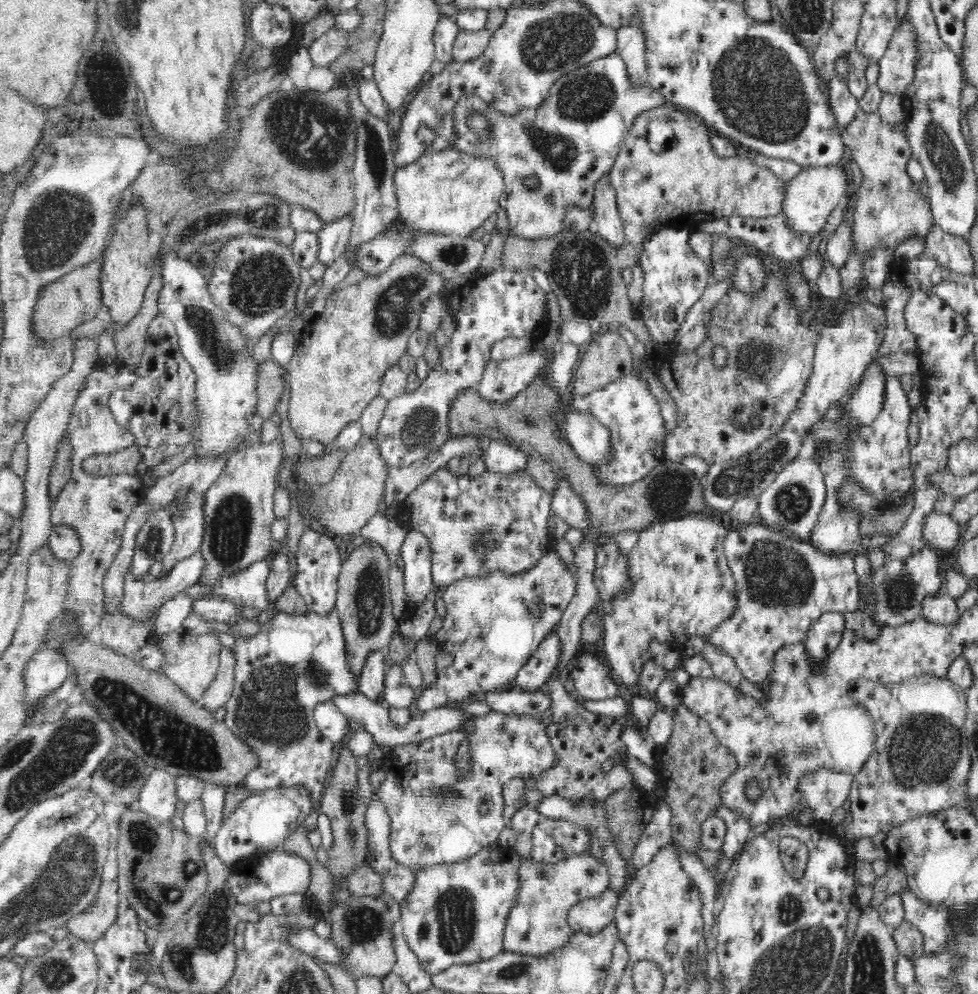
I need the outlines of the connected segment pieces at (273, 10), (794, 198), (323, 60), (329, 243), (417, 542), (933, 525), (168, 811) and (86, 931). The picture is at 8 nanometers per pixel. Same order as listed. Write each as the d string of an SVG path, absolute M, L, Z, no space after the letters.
M260 2L250 14L250 40L255 48L275 50L295 39L290 16L278 6Z
M834 165L829 167L803 167L795 179L789 183L783 211L790 217L798 231L812 232L814 235L824 232L830 212L838 205L849 200L848 174L844 168Z
M334 27L321 32L306 47L306 53L310 57L310 64L326 69L326 66L332 60L336 60L338 54L347 45L350 45L351 35Z
M352 218L340 219L334 224L328 224L316 233L316 262L329 269L337 260L344 255L344 250L351 242L353 230Z
M415 528L409 529L400 554L406 563L403 578L411 605L424 601L424 596L434 588L431 579L432 553L430 539Z
M934 510L922 518L922 540L933 544L940 553L954 553L959 546L962 526L956 523L951 515L940 514Z
M156 768L146 776L136 808L158 818L170 819L176 810L175 775Z
M117 879L110 882L102 881L98 898L95 907L84 914L74 914L65 926L68 928L68 935L75 940L96 944L100 938L106 937L117 920L120 899Z

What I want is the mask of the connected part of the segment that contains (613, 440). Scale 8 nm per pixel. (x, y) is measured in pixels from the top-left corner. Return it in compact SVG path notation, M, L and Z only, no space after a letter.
M638 366L612 380L598 390L586 394L573 394L573 404L578 410L593 415L608 430L610 451L604 461L589 464L595 484L609 490L624 491L653 471L665 459L666 431L662 410L656 396L650 390L648 380Z

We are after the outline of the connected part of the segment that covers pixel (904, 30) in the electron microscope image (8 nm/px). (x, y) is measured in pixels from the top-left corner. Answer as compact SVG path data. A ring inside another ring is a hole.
M903 22L895 30L888 50L878 64L876 84L883 94L898 93L903 97L913 78L914 60L914 35Z

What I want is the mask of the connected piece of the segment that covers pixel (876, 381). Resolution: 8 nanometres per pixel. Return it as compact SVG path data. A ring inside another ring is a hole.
M872 364L867 366L864 373L867 374L865 383L853 392L849 408L854 417L860 417L862 425L870 425L878 417L878 412L882 408L882 394L884 394L886 378L876 375L880 374L880 371L876 371Z

